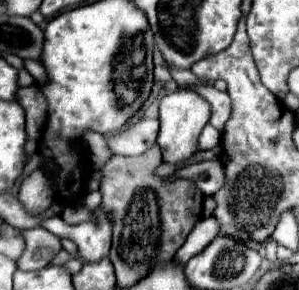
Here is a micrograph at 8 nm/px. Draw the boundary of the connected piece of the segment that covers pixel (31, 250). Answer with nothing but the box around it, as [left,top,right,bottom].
[17,229,61,271]

